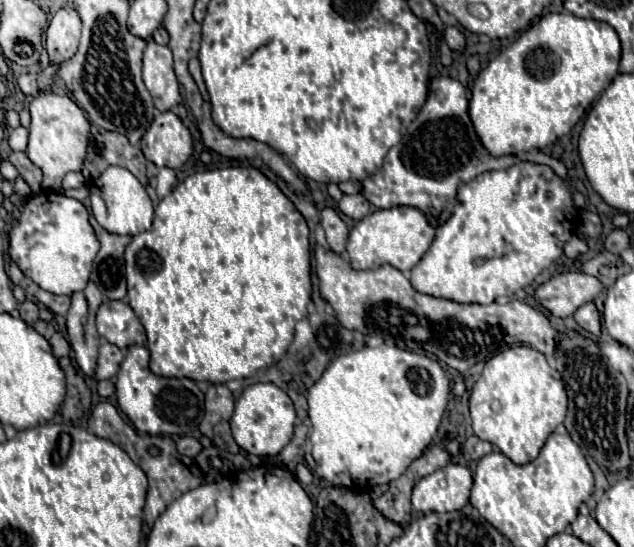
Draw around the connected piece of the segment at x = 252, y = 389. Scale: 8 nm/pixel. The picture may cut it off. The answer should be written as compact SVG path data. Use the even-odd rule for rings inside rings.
M256 383L246 387L242 397L236 401L230 427L236 443L248 453L278 455L294 435L294 421L296 421L296 411L292 399L274 383Z

